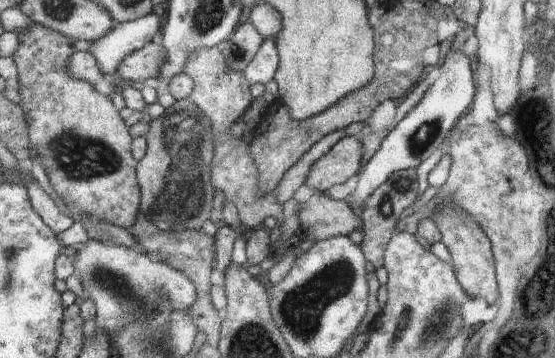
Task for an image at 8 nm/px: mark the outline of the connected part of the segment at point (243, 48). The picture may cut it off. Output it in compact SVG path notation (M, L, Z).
M249 20L238 25L223 51L223 55L229 62L227 68L231 72L243 75L245 67L261 48L263 41L264 38Z

